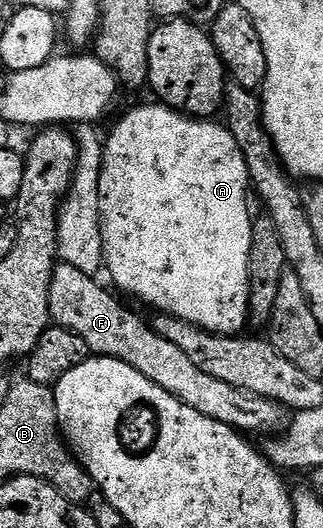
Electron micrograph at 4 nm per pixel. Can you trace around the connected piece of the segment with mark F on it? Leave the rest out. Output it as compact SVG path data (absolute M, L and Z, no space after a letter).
M60 262L51 275L49 285L52 320L58 326L77 333L77 337L85 341L88 352L133 365L137 373L149 377L153 385L161 385L165 393L173 393L173 397L189 405L189 409L197 409L197 413L205 413L205 417L213 417L240 433L284 426L285 411L278 403L225 385L225 381L217 381L217 377L209 377L209 373L201 373L201 369L197 369L197 365L193 365L193 361L189 361L189 357L185 357L177 345L165 341L148 324L146 327L133 312L126 311L99 281L98 278L81 273L79 269L73 269L73 265Z

